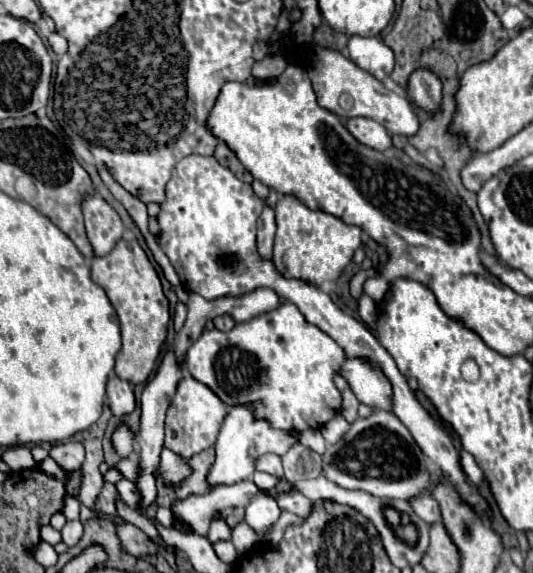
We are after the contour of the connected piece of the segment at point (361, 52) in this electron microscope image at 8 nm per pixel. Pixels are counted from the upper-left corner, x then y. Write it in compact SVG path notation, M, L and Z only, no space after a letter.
M352 36L348 42L348 56L352 62L356 62L356 66L378 80L384 80L394 70L394 52L378 38Z

